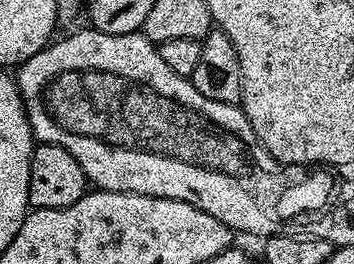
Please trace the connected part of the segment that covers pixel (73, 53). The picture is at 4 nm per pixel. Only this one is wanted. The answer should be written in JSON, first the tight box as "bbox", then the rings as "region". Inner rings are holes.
{"bbox":[17,27,333,239],"region":[[[86,27],[80,33],[71,33],[68,37],[60,36],[52,40],[37,55],[33,55],[17,69],[17,84],[19,94],[23,100],[23,106],[29,119],[31,133],[36,142],[45,145],[65,147],[77,163],[81,163],[81,171],[87,176],[88,182],[99,191],[117,191],[118,193],[136,193],[137,195],[149,195],[161,199],[177,199],[181,203],[189,203],[205,215],[213,215],[213,219],[221,219],[221,223],[228,225],[236,234],[252,233],[258,239],[276,237],[277,235],[293,235],[293,215],[299,225],[301,219],[309,219],[311,213],[319,211],[317,205],[325,201],[325,197],[333,192],[331,185],[323,185],[319,177],[310,177],[308,166],[285,165],[269,155],[269,151],[257,139],[249,119],[244,115],[239,105],[229,103],[217,103],[213,99],[205,99],[197,87],[188,78],[181,75],[173,75],[173,70],[161,59],[159,47],[140,31],[138,33],[126,33],[125,35],[109,35],[102,33],[94,27]]]}

